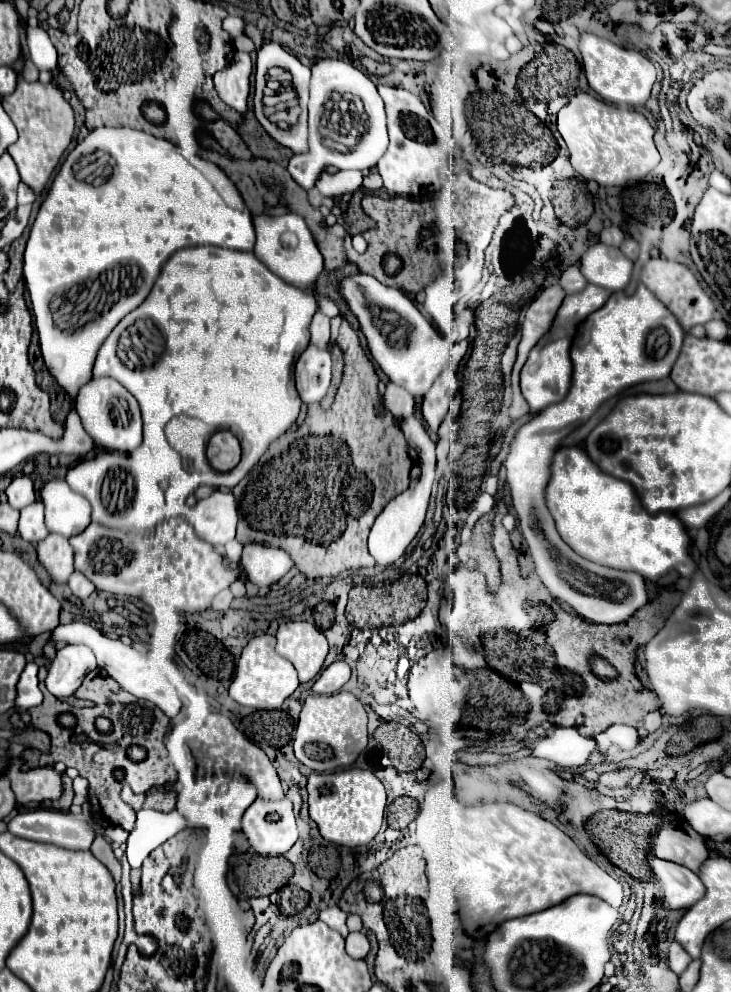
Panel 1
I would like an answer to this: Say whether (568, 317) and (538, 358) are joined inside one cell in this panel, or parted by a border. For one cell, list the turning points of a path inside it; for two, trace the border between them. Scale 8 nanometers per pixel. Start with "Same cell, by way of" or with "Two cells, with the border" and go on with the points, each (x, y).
Same cell, by way of (562, 343)

